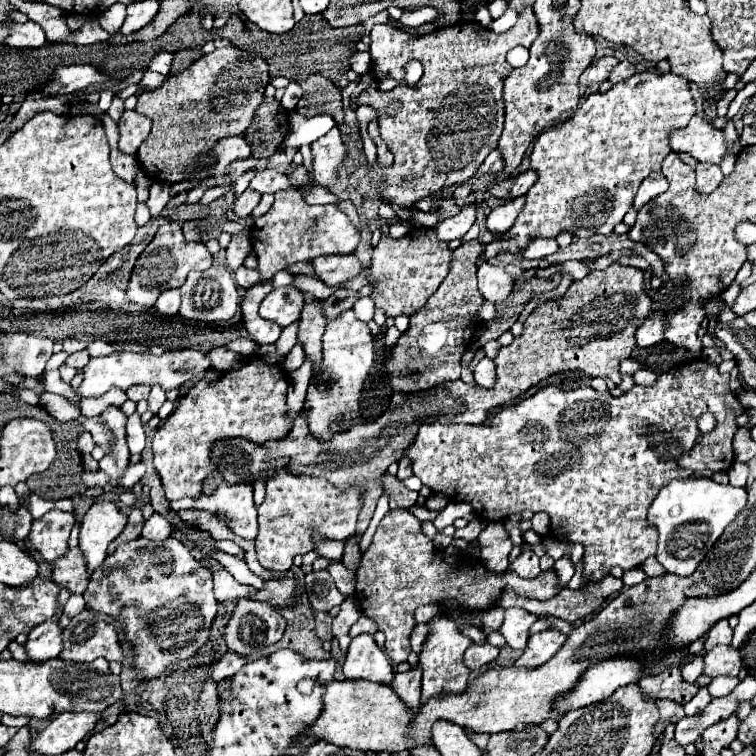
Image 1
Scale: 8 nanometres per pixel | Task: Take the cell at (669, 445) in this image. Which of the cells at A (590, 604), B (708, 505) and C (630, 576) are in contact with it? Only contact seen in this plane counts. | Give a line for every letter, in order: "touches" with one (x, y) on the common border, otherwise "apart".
A: touches (597, 580)
B: touches (653, 502)
C: touches (631, 568)

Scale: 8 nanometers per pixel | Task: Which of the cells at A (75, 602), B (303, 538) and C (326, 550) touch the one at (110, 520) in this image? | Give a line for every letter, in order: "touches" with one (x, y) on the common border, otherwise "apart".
A: apart
B: apart
C: apart

